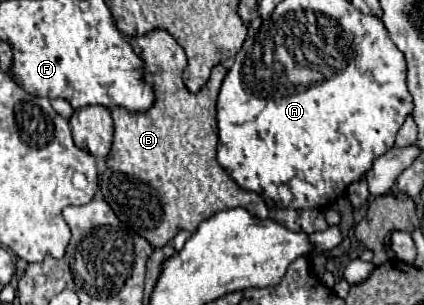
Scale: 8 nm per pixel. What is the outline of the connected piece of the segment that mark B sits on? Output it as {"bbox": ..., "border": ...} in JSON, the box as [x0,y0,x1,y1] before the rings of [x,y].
{"bbox":[100,30,268,248],"border":[[[154,30],[140,38],[130,38],[130,46],[144,60],[146,80],[156,88],[156,104],[148,112],[130,114],[124,108],[114,108],[114,142],[106,160],[106,172],[100,178],[100,190],[104,200],[110,204],[114,214],[120,218],[124,226],[134,230],[138,236],[146,238],[154,248],[164,248],[180,230],[194,232],[198,224],[210,218],[216,212],[230,208],[246,208],[250,214],[258,218],[268,218],[268,208],[260,194],[242,190],[232,178],[224,172],[224,168],[216,160],[218,146],[218,124],[216,124],[216,98],[220,92],[220,84],[226,76],[224,66],[216,66],[212,70],[210,82],[198,92],[190,94],[182,82],[182,72],[187,65],[187,57],[180,44],[166,32]]]}

